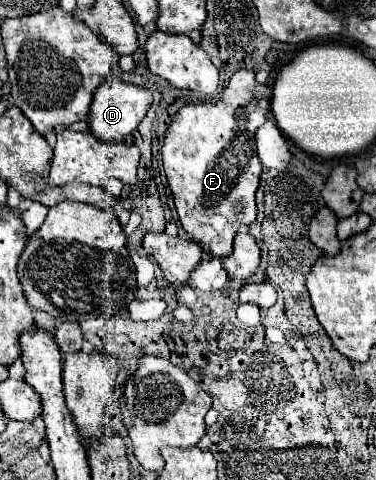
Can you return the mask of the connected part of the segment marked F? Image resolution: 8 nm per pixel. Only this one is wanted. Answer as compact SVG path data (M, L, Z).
M241 69L233 73L219 101L181 107L165 131L161 155L179 221L199 245L209 247L211 257L231 255L239 227L257 217L255 191L263 165L255 151L255 131L269 117L269 99L269 87L259 85L255 73Z

